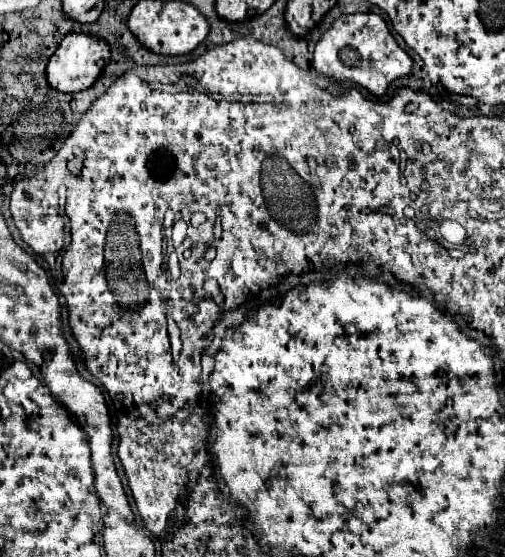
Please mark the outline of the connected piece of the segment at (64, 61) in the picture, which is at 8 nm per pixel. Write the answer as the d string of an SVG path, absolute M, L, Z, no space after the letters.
M67 34L59 44L59 48L55 50L55 54L51 56L45 70L45 78L49 88L73 94L93 86L93 82L99 78L107 62L109 62L109 46L105 46L105 42L97 42L97 38L87 38L87 34Z

